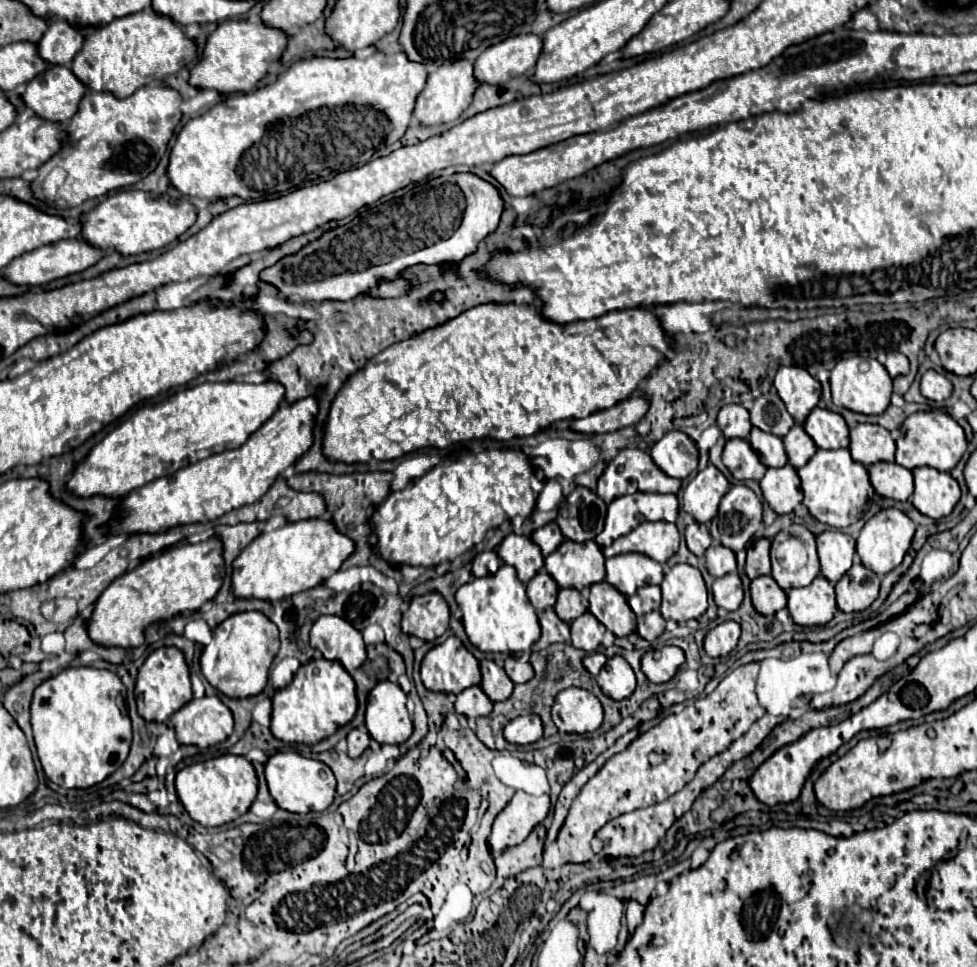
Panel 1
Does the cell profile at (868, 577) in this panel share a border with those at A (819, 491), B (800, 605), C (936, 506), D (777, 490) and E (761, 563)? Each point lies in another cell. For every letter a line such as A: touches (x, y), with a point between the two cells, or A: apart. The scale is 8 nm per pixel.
A: apart
B: touches (835, 596)
C: apart
D: apart
E: apart

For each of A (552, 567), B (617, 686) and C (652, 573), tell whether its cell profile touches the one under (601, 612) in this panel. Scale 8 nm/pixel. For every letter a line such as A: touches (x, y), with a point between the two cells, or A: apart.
A: touches (597, 582)
B: apart
C: touches (616, 588)

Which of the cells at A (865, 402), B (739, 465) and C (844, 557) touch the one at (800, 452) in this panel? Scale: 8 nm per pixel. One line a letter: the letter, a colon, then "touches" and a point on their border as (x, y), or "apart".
A: apart
B: apart
C: apart

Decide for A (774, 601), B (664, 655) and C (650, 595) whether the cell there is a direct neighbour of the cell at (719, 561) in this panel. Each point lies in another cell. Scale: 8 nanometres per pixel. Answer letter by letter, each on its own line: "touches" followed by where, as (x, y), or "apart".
A: apart
B: apart
C: apart

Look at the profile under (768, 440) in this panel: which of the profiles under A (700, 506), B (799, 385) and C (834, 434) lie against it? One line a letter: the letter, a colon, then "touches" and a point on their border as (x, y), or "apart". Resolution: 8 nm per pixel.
A: apart
B: apart
C: apart

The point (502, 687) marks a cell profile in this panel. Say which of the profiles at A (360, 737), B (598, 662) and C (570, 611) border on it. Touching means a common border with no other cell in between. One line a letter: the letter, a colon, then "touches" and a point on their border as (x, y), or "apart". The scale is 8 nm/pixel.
A: apart
B: apart
C: apart

